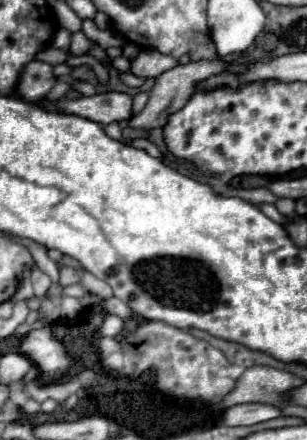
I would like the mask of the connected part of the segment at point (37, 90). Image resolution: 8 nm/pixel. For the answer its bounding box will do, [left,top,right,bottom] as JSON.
[16,61,56,103]

